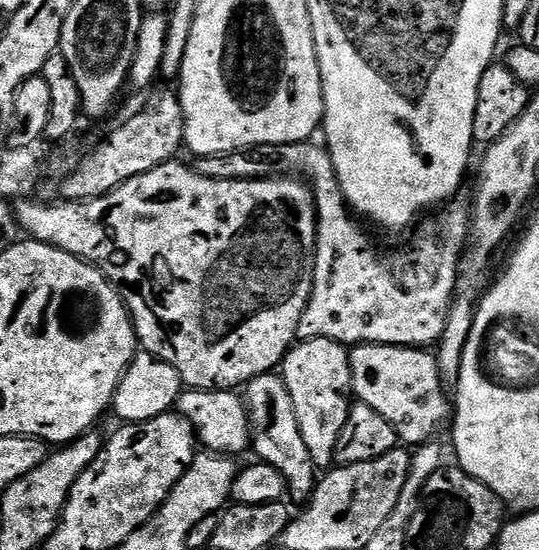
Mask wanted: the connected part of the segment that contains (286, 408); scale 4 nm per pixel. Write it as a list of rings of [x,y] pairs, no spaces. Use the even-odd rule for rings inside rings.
[[[267,373],[245,384],[244,402],[246,420],[250,422],[252,451],[263,463],[272,465],[284,477],[289,498],[294,498],[298,505],[305,504],[314,491],[316,468],[313,457],[300,437],[300,425],[296,421],[296,409],[292,409],[292,397],[284,385],[281,374]]]

